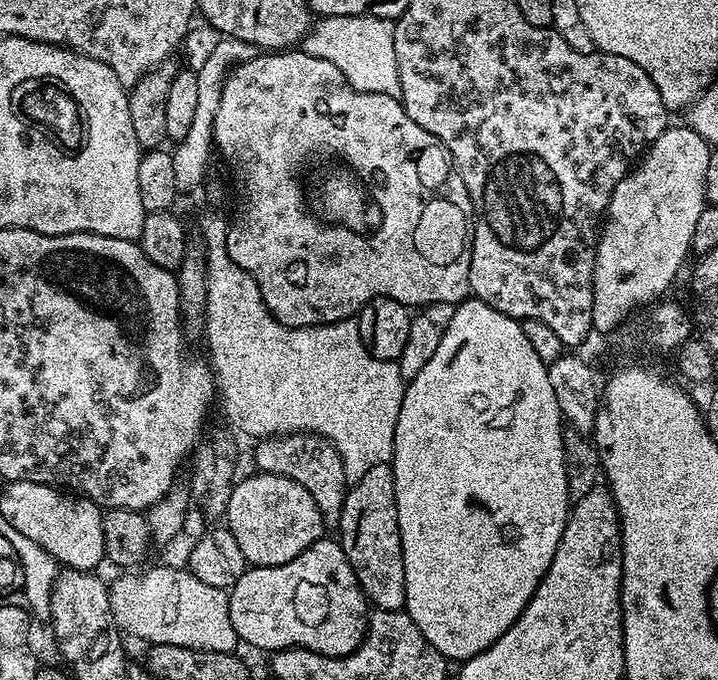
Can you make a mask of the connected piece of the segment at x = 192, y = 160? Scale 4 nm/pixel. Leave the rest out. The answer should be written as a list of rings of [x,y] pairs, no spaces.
[[[227,38],[217,39],[217,44],[208,52],[208,57],[201,62],[200,68],[195,69],[198,78],[198,103],[194,113],[193,124],[190,125],[186,138],[177,141],[173,147],[172,161],[174,162],[175,186],[179,193],[190,192],[196,189],[200,183],[203,185],[209,179],[208,159],[214,156],[214,141],[212,131],[214,130],[214,114],[218,110],[218,102],[222,96],[224,79],[237,64],[245,64],[254,59],[258,50],[252,44],[241,40],[229,40]]]

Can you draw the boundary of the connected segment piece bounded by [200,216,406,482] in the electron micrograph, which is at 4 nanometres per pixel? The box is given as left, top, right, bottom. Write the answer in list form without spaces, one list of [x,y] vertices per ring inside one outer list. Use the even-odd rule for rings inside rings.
[[[204,216],[200,220],[200,228],[204,231],[204,241],[202,247],[204,256],[208,259],[208,281],[206,282],[206,310],[204,311],[203,335],[208,335],[208,356],[210,367],[216,378],[218,389],[218,400],[224,403],[224,416],[229,420],[237,433],[245,432],[248,436],[263,438],[266,436],[286,436],[290,432],[312,433],[315,436],[324,436],[338,450],[338,454],[344,463],[344,473],[348,481],[362,478],[362,474],[367,474],[374,466],[387,464],[391,461],[394,450],[394,426],[398,426],[398,410],[402,410],[402,398],[406,381],[400,373],[400,365],[395,360],[379,360],[370,354],[370,350],[362,342],[360,325],[355,319],[339,320],[333,324],[319,324],[309,328],[288,328],[282,322],[278,322],[272,317],[272,312],[266,306],[266,302],[260,293],[258,282],[234,258],[230,258],[228,249],[228,230],[230,224],[220,216]]]

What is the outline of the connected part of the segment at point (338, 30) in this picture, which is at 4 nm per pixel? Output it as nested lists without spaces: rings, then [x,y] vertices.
[[[325,16],[313,23],[302,41],[302,51],[314,58],[334,62],[354,90],[399,97],[398,58],[394,54],[395,29],[393,21],[373,16]]]

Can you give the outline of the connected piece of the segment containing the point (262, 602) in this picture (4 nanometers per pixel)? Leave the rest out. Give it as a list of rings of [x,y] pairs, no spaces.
[[[321,538],[314,541],[306,550],[302,550],[302,554],[298,554],[298,558],[294,558],[285,564],[278,566],[270,566],[269,568],[249,567],[243,574],[242,578],[238,578],[238,582],[228,592],[228,605],[230,606],[230,622],[232,623],[232,631],[237,641],[245,640],[252,648],[261,648],[267,654],[275,654],[283,652],[290,648],[305,648],[311,652],[317,652],[323,656],[348,656],[353,652],[359,644],[364,641],[364,635],[368,632],[368,617],[370,615],[370,605],[364,599],[364,591],[360,589],[358,578],[354,574],[354,570],[350,566],[350,562],[346,558],[346,554],[342,550],[339,539]]]

